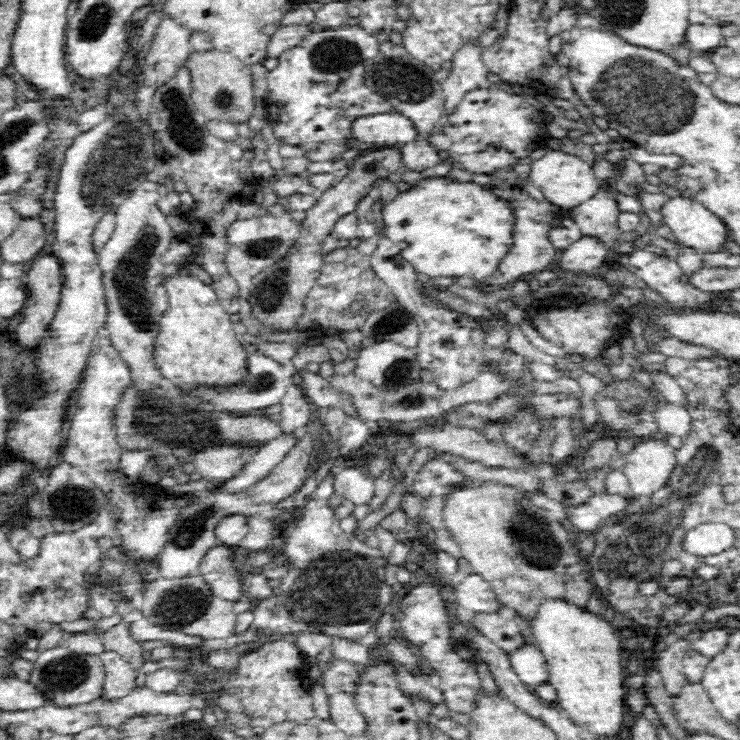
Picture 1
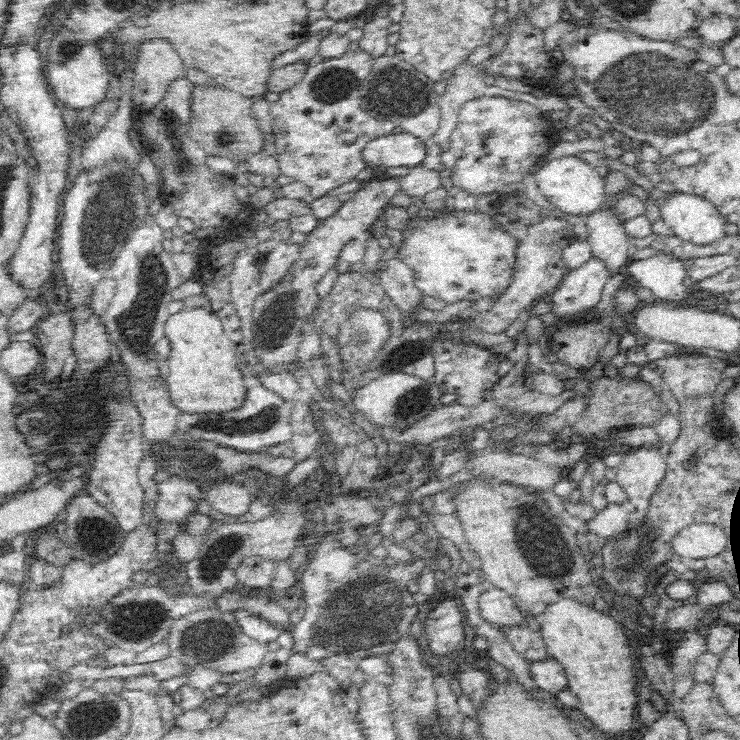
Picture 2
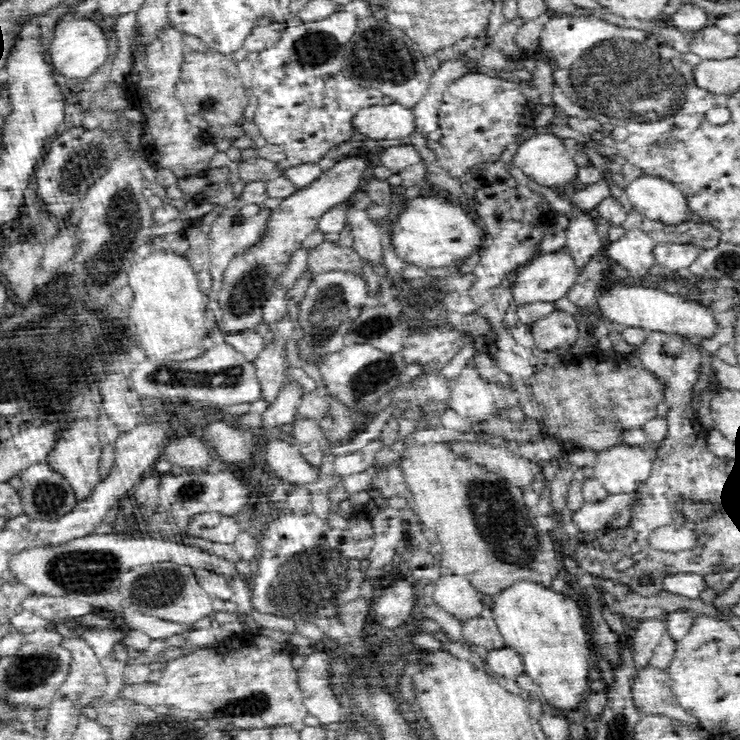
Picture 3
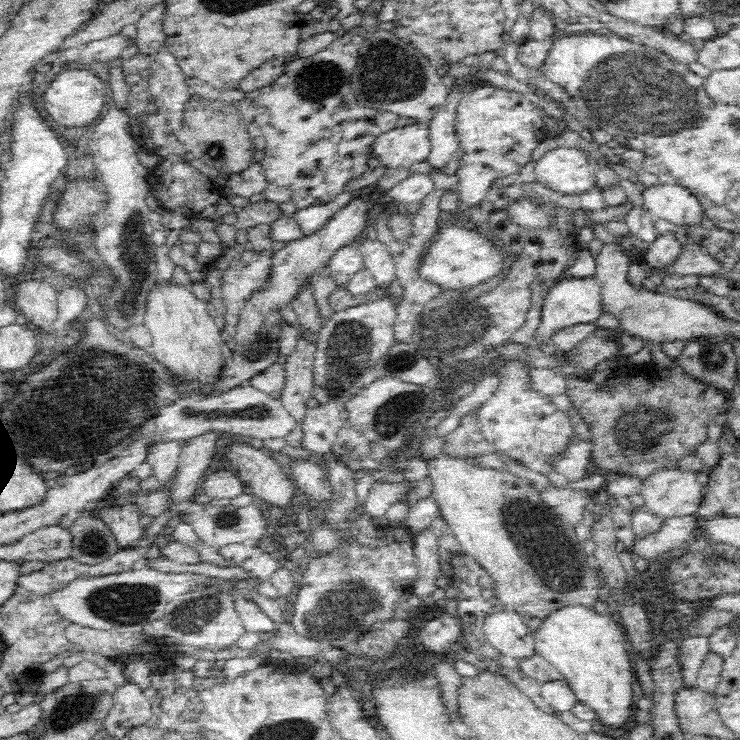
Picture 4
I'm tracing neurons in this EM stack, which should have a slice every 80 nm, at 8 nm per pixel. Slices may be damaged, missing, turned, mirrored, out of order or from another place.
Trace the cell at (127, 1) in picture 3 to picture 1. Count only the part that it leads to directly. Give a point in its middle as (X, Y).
(240, 12)

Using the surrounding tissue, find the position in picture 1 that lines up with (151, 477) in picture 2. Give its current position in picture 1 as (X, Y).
(133, 445)

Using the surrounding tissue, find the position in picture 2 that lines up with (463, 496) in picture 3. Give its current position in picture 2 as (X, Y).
(501, 513)

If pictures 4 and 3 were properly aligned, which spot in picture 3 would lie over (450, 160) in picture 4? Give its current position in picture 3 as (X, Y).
(433, 141)

